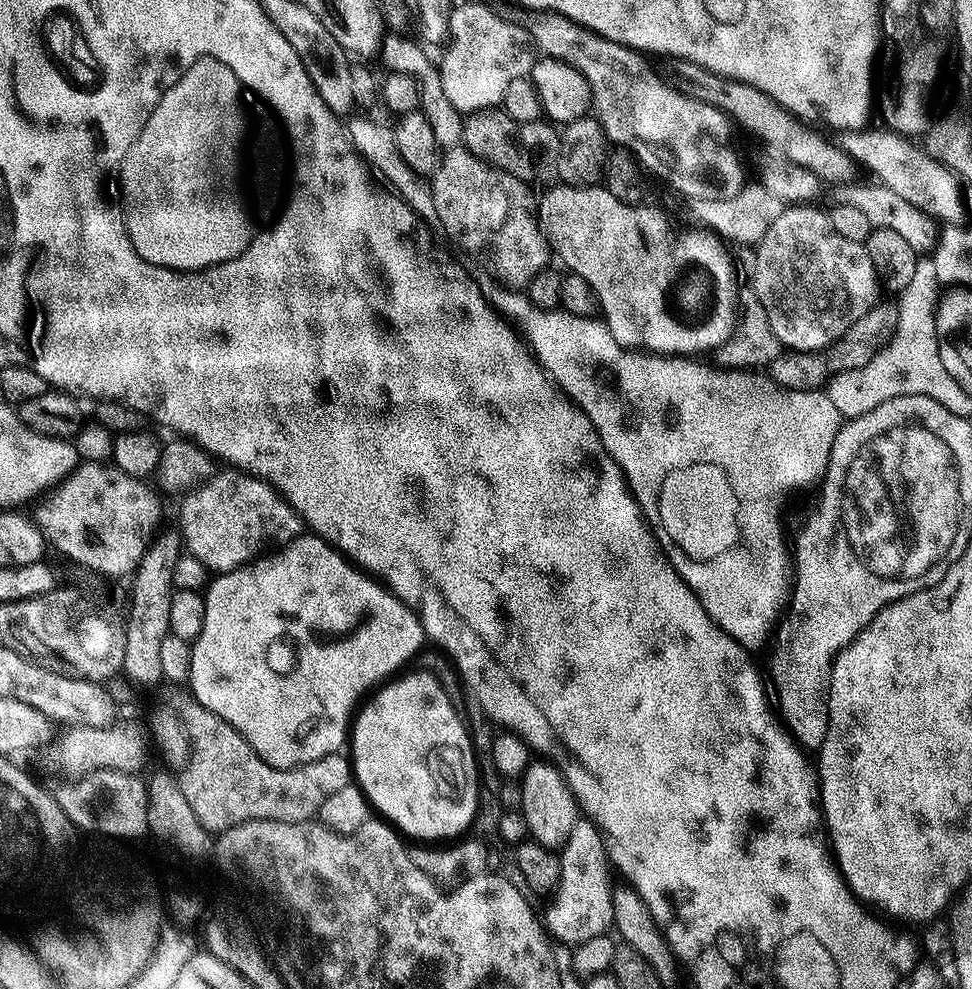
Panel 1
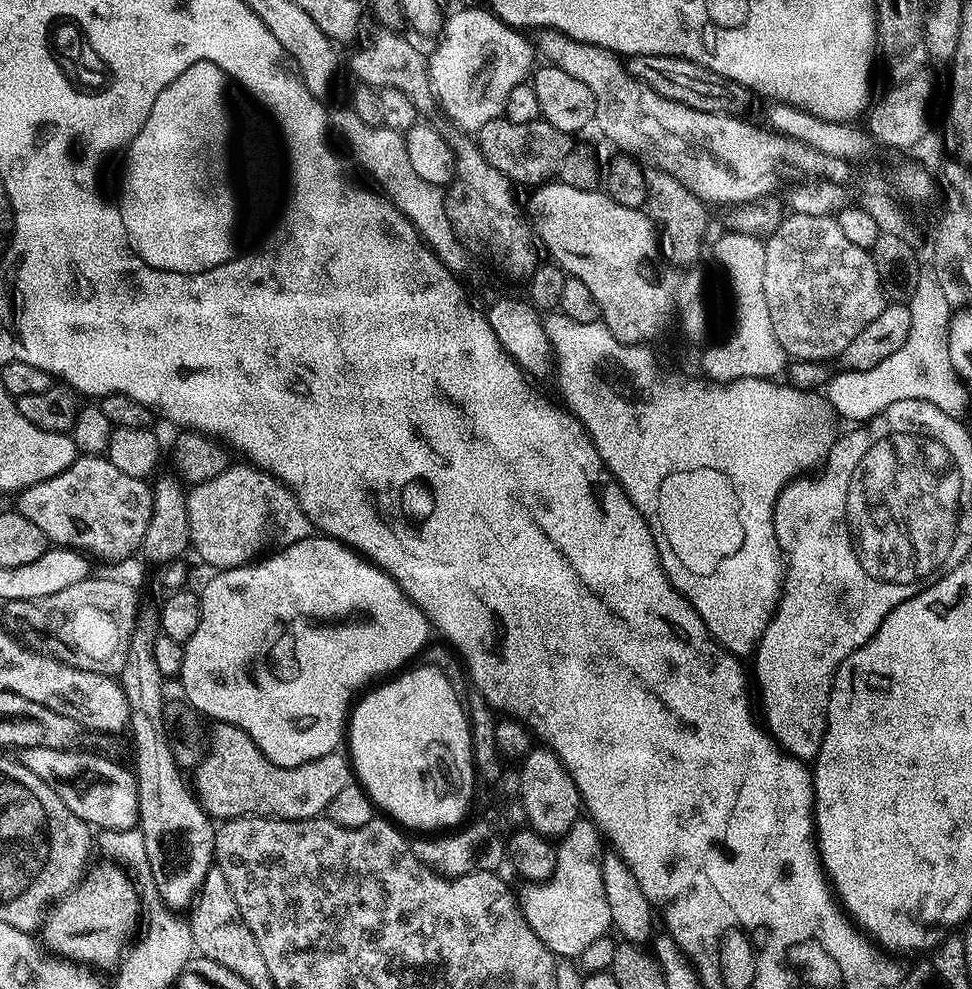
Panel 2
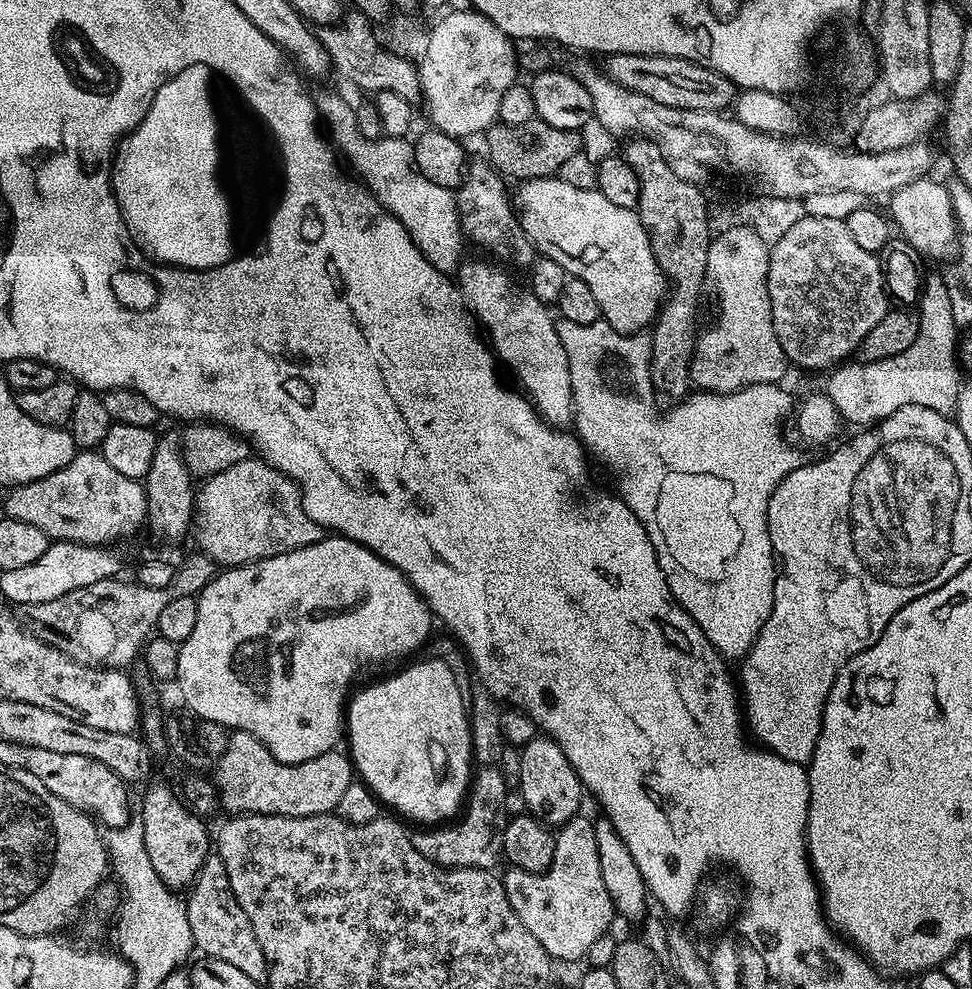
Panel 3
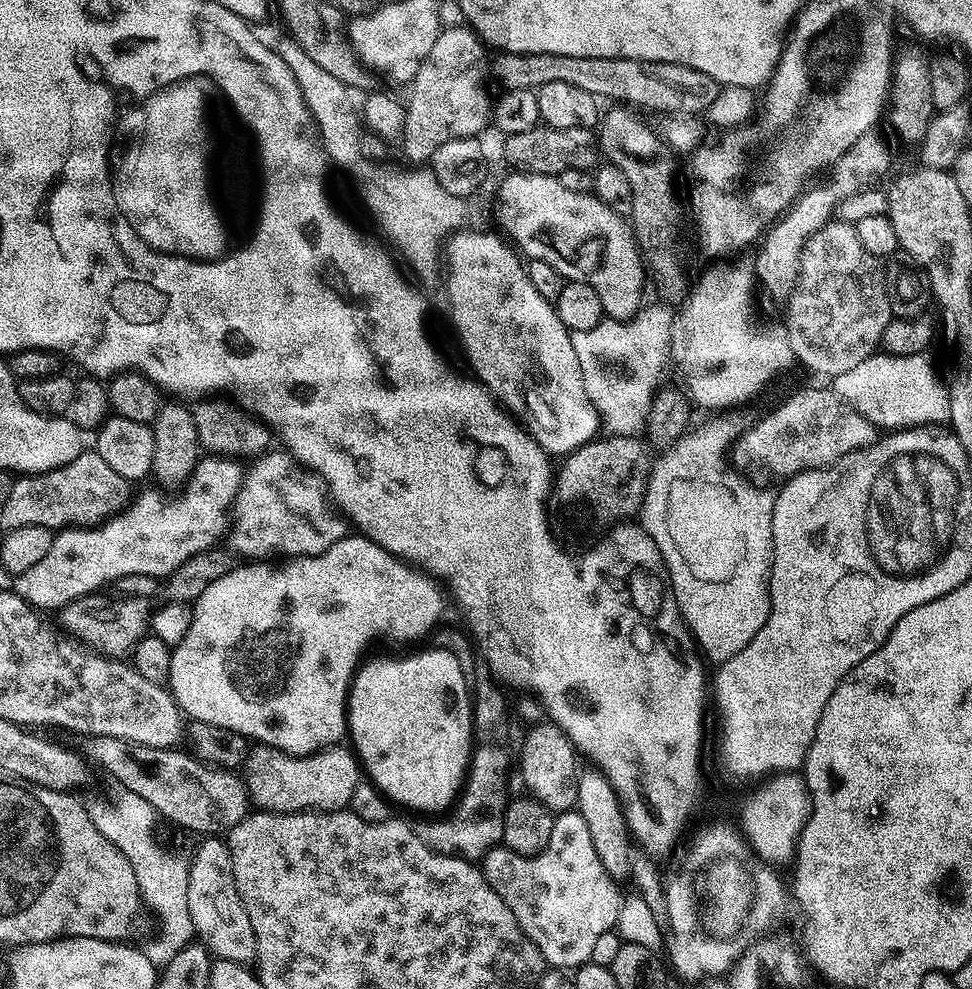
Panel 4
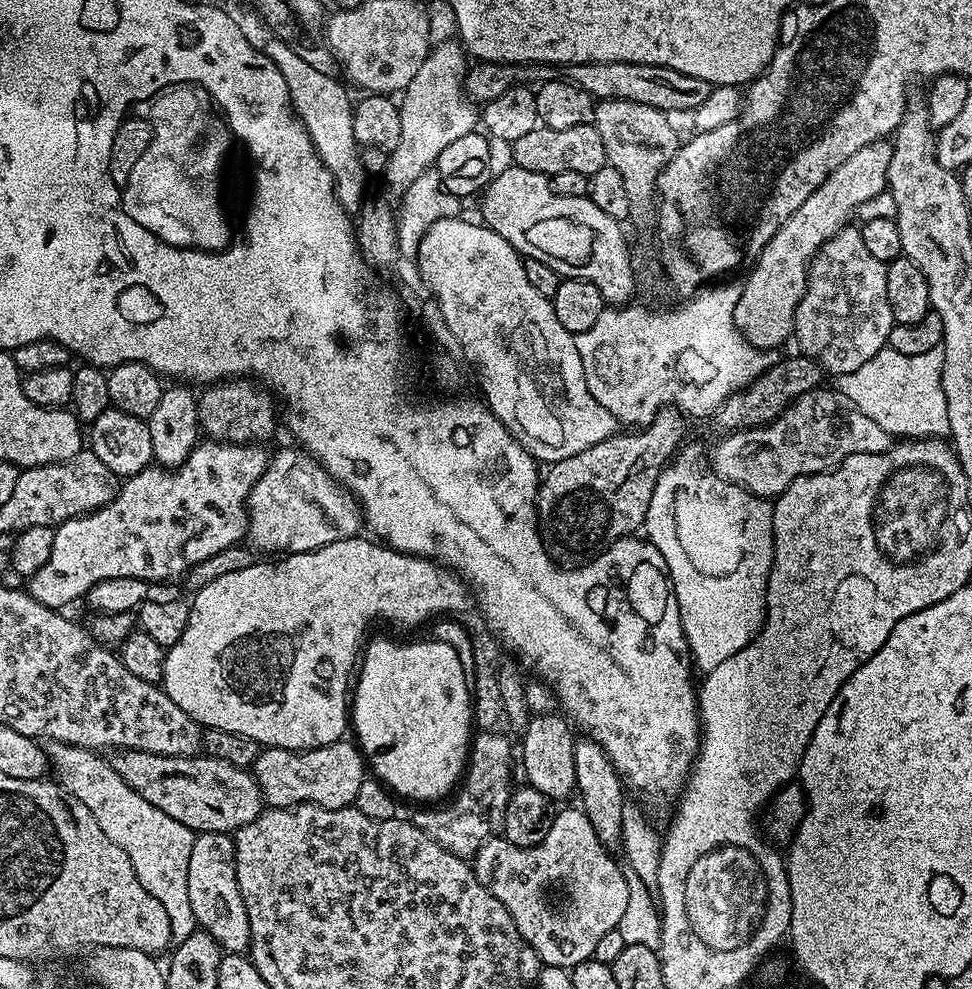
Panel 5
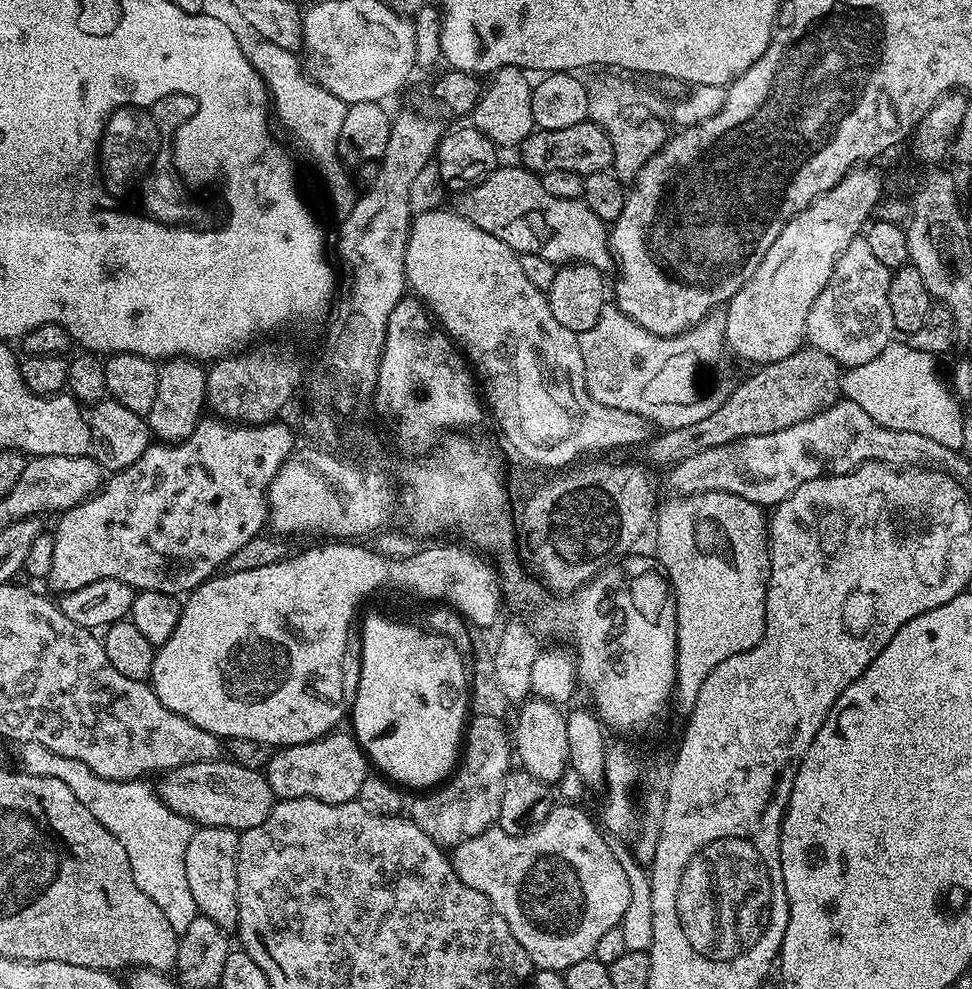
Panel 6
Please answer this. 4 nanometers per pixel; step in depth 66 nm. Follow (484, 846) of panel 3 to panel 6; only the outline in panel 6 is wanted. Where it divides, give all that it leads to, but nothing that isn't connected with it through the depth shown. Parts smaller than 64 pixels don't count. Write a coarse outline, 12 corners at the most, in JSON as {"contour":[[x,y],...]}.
{"contour":[[473,715],[458,767],[406,804],[445,850],[497,827],[514,760],[505,721]]}

